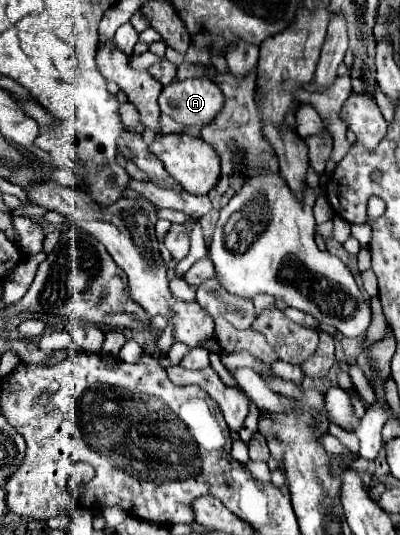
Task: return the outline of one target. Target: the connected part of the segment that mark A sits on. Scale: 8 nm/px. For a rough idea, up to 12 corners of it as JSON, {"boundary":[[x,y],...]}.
{"boundary":[[214,81],[166,85],[160,113],[198,137],[222,111]]}

